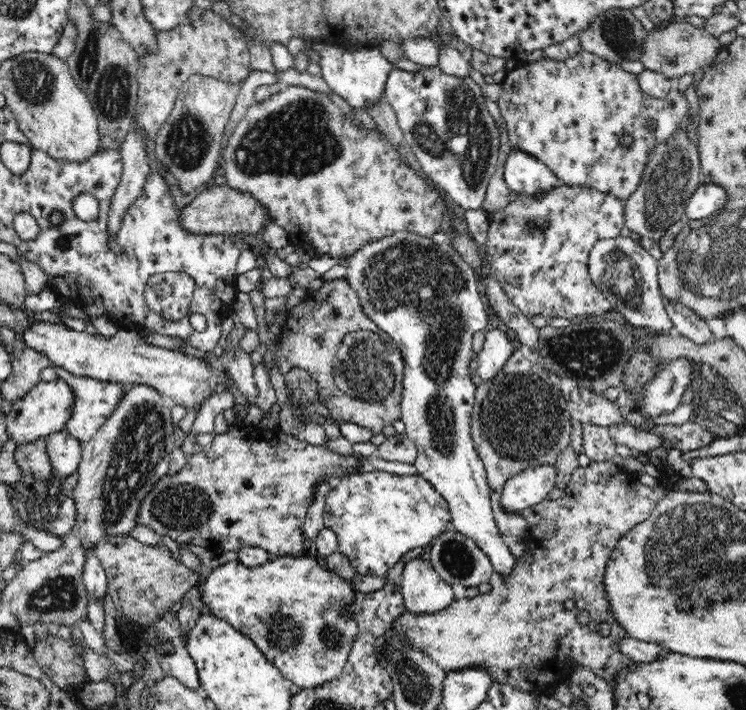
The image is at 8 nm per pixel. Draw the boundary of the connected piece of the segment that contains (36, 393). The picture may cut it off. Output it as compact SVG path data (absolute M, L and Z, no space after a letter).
M62 378L54 382L41 380L24 398L12 403L10 411L5 414L9 440L13 440L17 446L27 446L35 440L47 438L54 432L62 431L67 418L70 418L73 398L72 389Z

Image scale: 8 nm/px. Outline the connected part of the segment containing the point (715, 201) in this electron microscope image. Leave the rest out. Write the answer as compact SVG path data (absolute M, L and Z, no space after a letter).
M700 184L690 195L686 206L686 216L700 220L722 210L728 204L728 191L720 185Z

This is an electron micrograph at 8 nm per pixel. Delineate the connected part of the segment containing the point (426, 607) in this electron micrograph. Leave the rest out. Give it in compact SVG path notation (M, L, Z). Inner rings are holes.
M424 558L406 561L399 578L405 608L414 613L433 613L450 606L455 600L450 585Z

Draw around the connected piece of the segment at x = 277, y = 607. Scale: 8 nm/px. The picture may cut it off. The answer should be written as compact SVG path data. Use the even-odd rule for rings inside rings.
M271 557L266 563L246 568L240 561L231 561L213 570L202 585L203 601L212 615L225 620L245 634L262 651L284 678L300 689L314 688L342 674L360 625L354 621L350 606L356 602L356 587L349 580L326 568L320 559Z

